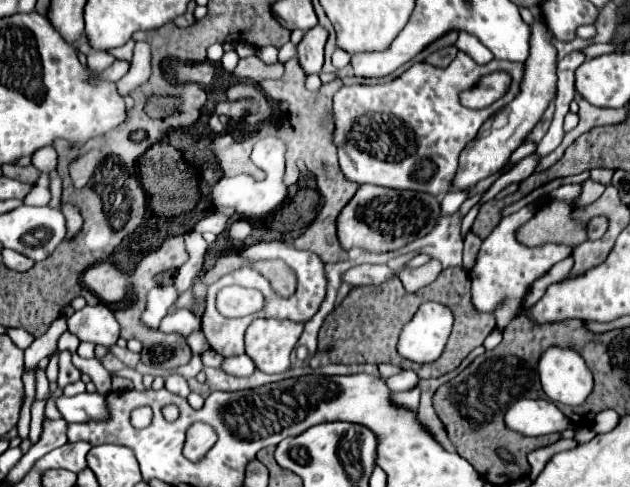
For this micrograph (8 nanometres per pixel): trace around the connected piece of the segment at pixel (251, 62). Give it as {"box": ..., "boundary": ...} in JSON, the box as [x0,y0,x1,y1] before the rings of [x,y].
{"box":[235,54,284,83],"boundary":[[[256,54],[245,59],[239,59],[237,67],[235,67],[235,77],[239,79],[250,79],[256,83],[260,83],[265,79],[274,79],[282,76],[284,73],[284,64],[273,63],[273,65],[265,65]]]}

